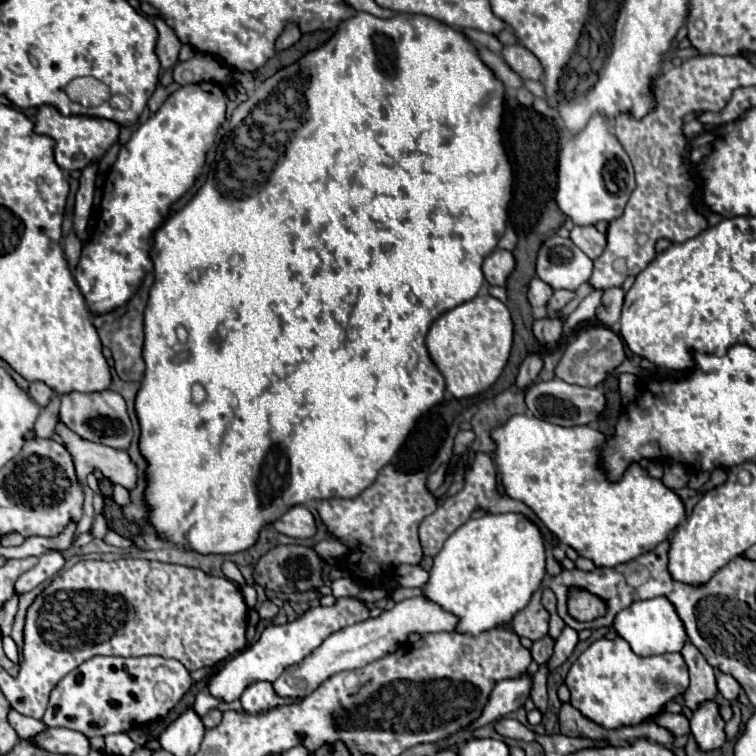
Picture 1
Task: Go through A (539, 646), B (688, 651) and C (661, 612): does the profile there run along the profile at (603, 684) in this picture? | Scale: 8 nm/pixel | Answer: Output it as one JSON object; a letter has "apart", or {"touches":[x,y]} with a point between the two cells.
{"A":"apart","B":{"touches":[687,672]},"C":{"touches":[644,655]}}

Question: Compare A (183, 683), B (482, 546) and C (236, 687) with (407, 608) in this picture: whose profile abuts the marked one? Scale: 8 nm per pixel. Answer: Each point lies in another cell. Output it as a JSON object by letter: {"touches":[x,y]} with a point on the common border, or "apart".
{"A":"apart","B":{"touches":[443,609]},"C":{"touches":[319,645]}}

